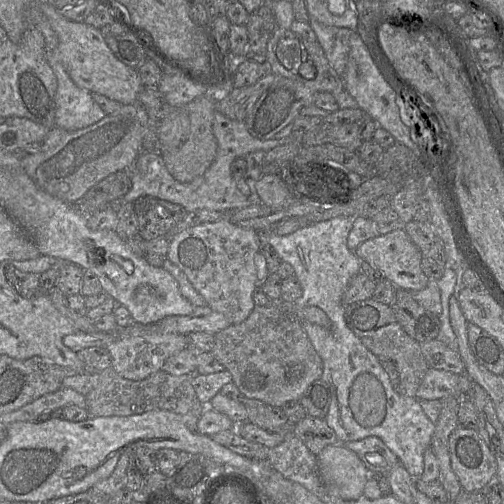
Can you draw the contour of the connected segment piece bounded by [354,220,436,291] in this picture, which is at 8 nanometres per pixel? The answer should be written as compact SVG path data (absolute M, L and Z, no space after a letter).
M412 220L387 234L379 234L361 243L354 251L362 261L366 261L374 269L383 274L385 279L392 282L398 289L418 291L424 289L429 278L421 269L422 250L431 246L436 235L429 222Z

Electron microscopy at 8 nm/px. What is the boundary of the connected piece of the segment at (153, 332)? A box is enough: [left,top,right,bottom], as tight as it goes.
[107,322,189,381]

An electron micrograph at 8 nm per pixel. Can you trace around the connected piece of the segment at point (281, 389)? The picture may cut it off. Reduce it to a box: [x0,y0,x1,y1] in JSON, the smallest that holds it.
[212,302,322,407]

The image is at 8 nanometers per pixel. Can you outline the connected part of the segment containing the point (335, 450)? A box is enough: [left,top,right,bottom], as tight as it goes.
[317,443,371,500]

